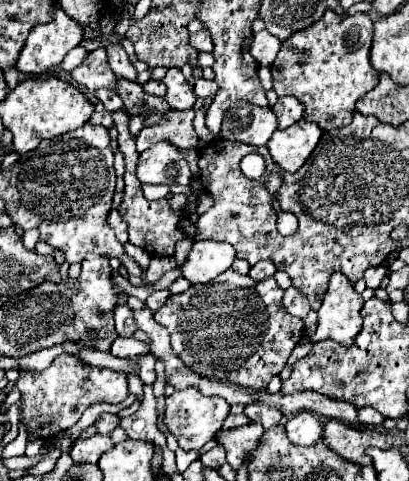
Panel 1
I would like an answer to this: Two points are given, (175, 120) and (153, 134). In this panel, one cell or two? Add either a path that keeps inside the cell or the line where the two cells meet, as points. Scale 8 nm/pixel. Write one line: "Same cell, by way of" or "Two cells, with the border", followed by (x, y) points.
Same cell, by way of (165, 132)

